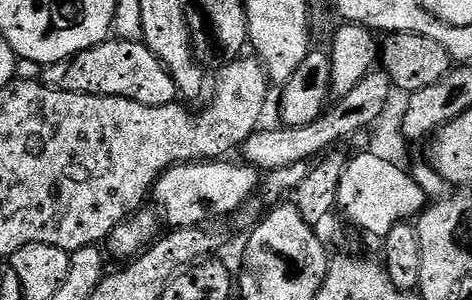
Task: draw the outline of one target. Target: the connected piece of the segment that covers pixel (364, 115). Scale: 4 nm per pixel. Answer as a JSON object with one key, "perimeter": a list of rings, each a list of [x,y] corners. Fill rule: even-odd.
{"perimeter":[[[374,69],[359,84],[355,84],[355,88],[347,92],[347,96],[336,99],[325,113],[320,114],[311,124],[282,125],[281,130],[264,130],[264,128],[254,130],[253,135],[245,141],[243,147],[244,161],[258,172],[268,172],[287,168],[299,162],[309,162],[316,156],[332,151],[338,145],[336,142],[341,142],[344,138],[359,133],[360,130],[368,131],[372,127],[379,112],[385,107],[388,93],[393,86],[384,69]]]}

